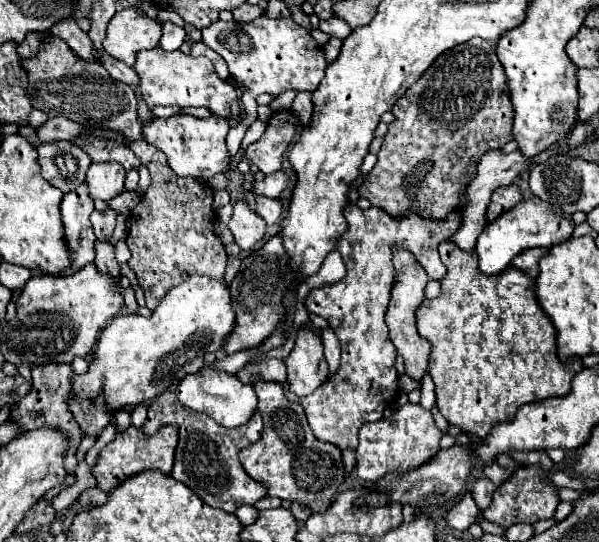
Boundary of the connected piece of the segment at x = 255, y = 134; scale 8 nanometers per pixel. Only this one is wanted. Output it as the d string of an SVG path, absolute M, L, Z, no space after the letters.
M256 120L256 122L248 128L248 132L246 132L246 136L244 136L244 140L242 140L242 148L248 148L252 142L256 142L256 140L262 136L264 130L266 130L266 124L260 122L260 120Z

